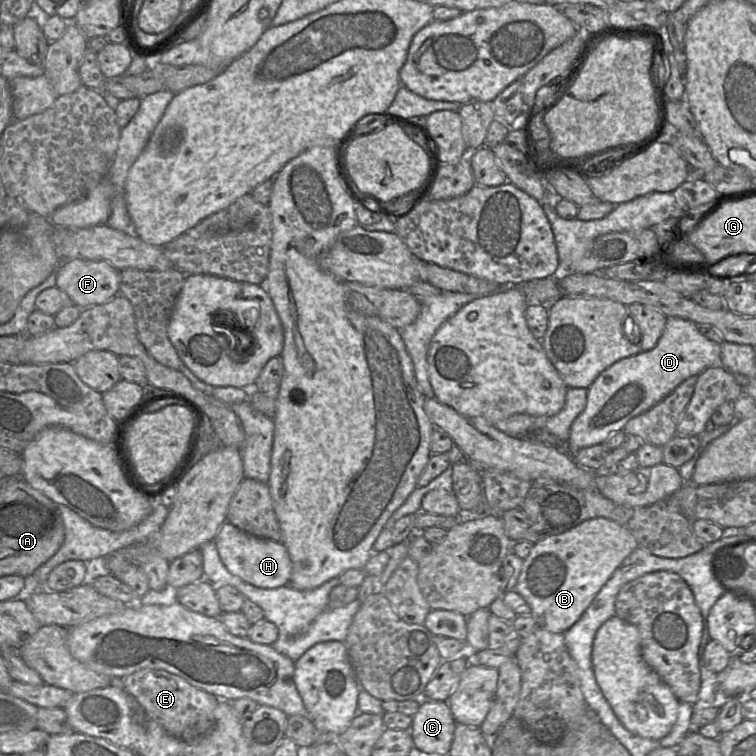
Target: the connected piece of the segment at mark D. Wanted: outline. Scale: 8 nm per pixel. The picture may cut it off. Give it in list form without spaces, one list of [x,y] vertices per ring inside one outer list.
[[[667,317],[664,331],[653,349],[615,362],[590,385],[586,407],[571,425],[567,453],[572,456],[582,448],[602,444],[611,434],[623,430],[631,418],[662,401],[687,378],[720,365],[720,358],[721,345],[702,335],[695,322]]]

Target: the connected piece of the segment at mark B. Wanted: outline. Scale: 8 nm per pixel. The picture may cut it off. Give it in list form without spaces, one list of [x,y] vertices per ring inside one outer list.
[[[602,517],[585,520],[566,532],[534,543],[523,560],[512,590],[527,602],[538,626],[564,634],[580,619],[610,576],[637,547],[638,543],[626,525]]]

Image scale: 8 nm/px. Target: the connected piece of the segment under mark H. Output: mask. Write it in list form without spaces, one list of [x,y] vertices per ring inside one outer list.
[[[229,521],[222,524],[213,541],[227,570],[243,581],[266,589],[289,584],[292,562],[282,542],[253,536],[240,530]]]

